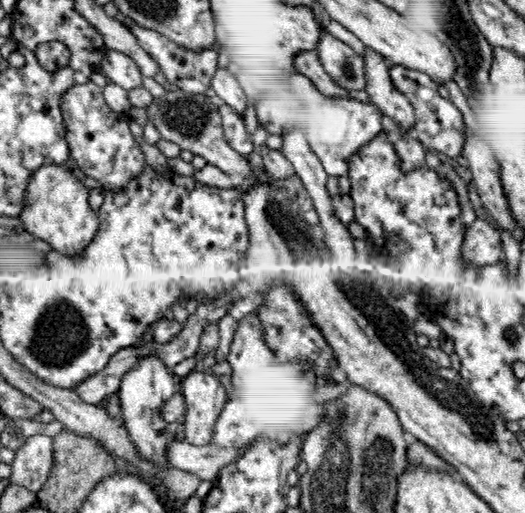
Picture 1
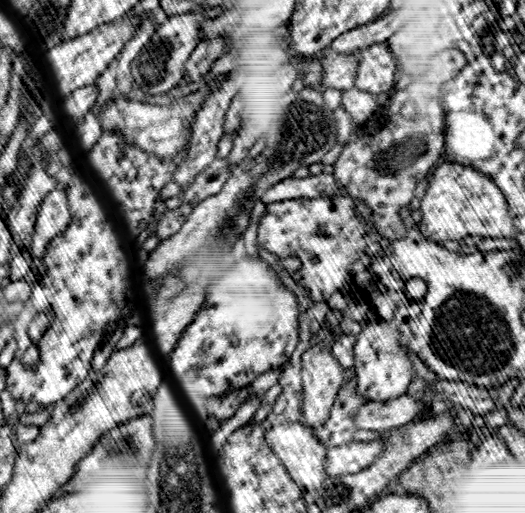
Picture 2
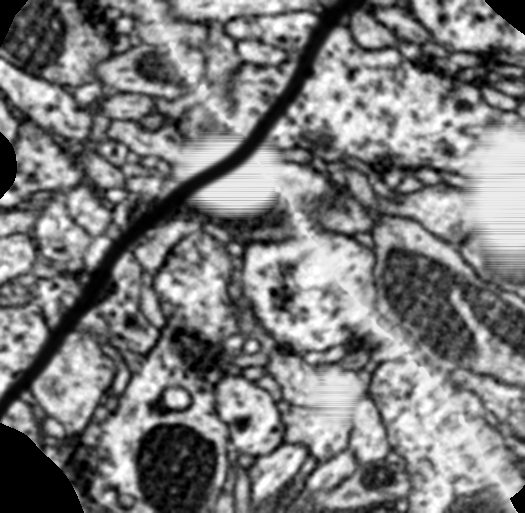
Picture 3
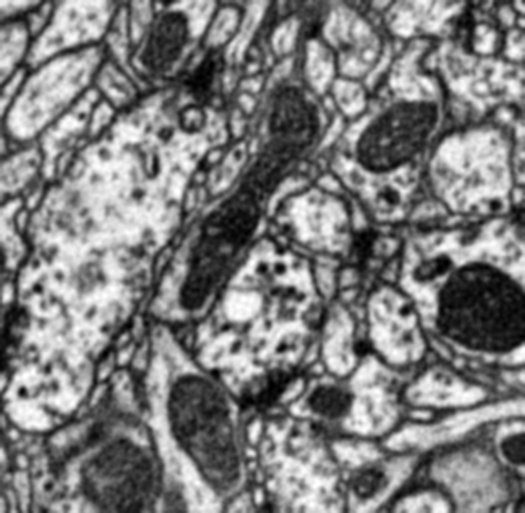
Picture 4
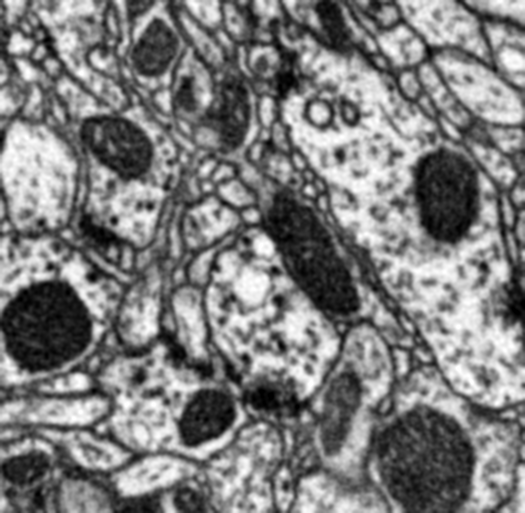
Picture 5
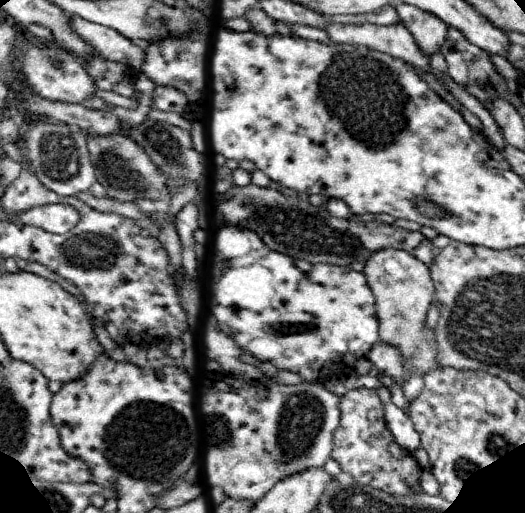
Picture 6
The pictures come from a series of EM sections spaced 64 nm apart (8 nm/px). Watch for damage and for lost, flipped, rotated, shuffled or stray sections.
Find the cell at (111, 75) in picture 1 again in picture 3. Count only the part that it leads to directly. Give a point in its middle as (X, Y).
(59, 236)

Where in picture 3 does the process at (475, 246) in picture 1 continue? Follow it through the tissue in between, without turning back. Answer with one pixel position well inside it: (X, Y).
(369, 31)

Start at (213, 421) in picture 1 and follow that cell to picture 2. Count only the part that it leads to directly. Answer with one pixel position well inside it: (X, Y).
(320, 379)

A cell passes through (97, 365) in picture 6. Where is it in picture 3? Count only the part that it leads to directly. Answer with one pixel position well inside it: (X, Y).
(174, 464)

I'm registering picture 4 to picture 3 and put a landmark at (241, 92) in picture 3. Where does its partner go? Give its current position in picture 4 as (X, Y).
(142, 134)

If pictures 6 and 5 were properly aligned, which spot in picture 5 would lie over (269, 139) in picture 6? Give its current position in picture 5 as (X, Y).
(350, 176)

